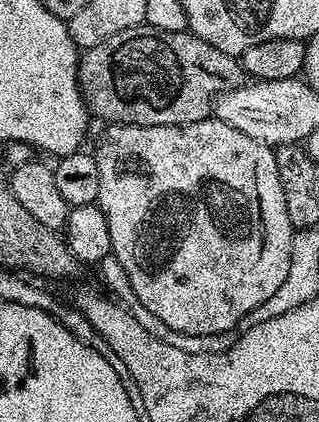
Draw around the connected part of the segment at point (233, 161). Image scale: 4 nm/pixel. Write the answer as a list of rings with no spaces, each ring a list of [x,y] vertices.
[[[212,115],[199,123],[186,125],[110,124],[106,129],[109,130],[102,135],[101,142],[95,148],[99,167],[99,195],[96,204],[100,205],[103,215],[107,217],[112,253],[131,281],[131,291],[135,291],[139,303],[143,303],[151,315],[163,319],[171,331],[179,331],[183,335],[215,335],[233,331],[251,311],[255,311],[255,307],[267,303],[267,299],[279,291],[279,286],[287,279],[287,267],[291,267],[295,230],[287,215],[287,203],[283,203],[283,183],[279,183],[279,167],[275,167],[273,149],[262,141],[251,139],[251,135],[243,135],[243,131],[235,131],[235,127],[227,127],[227,123],[218,121]]]

